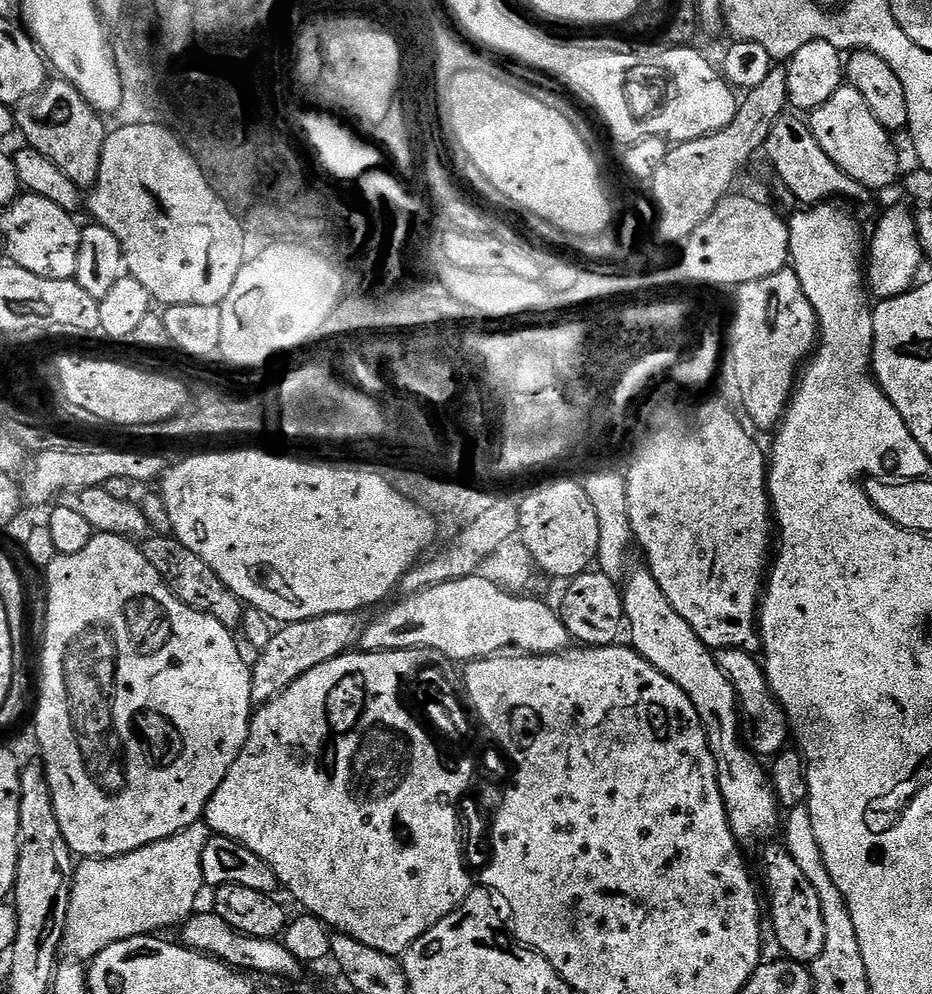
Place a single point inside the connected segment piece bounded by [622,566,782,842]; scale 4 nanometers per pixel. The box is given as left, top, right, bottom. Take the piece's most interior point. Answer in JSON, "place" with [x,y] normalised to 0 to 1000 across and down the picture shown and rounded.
{"place":[715,644]}

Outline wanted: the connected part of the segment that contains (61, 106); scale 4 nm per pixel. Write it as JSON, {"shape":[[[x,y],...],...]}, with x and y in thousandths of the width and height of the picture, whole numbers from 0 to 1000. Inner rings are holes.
{"shape":[[[59,79],[36,96],[29,97],[16,108],[18,132],[28,139],[27,144],[43,155],[49,156],[82,187],[88,191],[98,190],[103,185],[108,167],[108,155],[116,134],[113,121],[102,109],[97,108],[85,91],[73,81]]]}

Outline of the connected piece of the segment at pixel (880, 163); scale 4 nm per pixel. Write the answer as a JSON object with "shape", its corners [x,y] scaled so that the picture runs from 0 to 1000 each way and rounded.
{"shape":[[[903,87],[895,95],[891,95],[891,99],[886,99],[886,103],[882,103],[882,107],[878,107],[869,115],[869,128],[873,139],[878,139],[878,147],[882,147],[882,151],[886,151],[886,159],[891,159],[891,163],[895,163],[895,167],[899,167],[899,171],[903,171],[916,183],[921,183],[924,190],[936,193],[944,193],[947,189],[953,189],[967,176],[966,173],[966,157],[961,154],[961,145],[958,134],[946,127],[946,123],[942,123],[942,119],[938,119],[938,114],[933,112],[933,107],[929,107],[929,99],[925,99],[925,95],[921,95],[921,91],[916,91],[913,87]]]}

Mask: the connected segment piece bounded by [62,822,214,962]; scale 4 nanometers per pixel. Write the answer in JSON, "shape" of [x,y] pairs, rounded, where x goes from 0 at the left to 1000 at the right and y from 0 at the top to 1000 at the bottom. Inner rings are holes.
{"shape":[[[216,827],[174,847],[165,847],[139,859],[131,859],[117,865],[87,864],[79,873],[75,915],[71,920],[69,933],[68,957],[72,961],[74,958],[78,967],[97,968],[109,956],[114,956],[114,952],[128,946],[172,940],[175,939],[175,934],[188,935],[196,931],[211,916],[210,904],[214,903],[215,896],[220,896],[221,893],[217,879],[217,859],[227,840],[227,834]]]}

